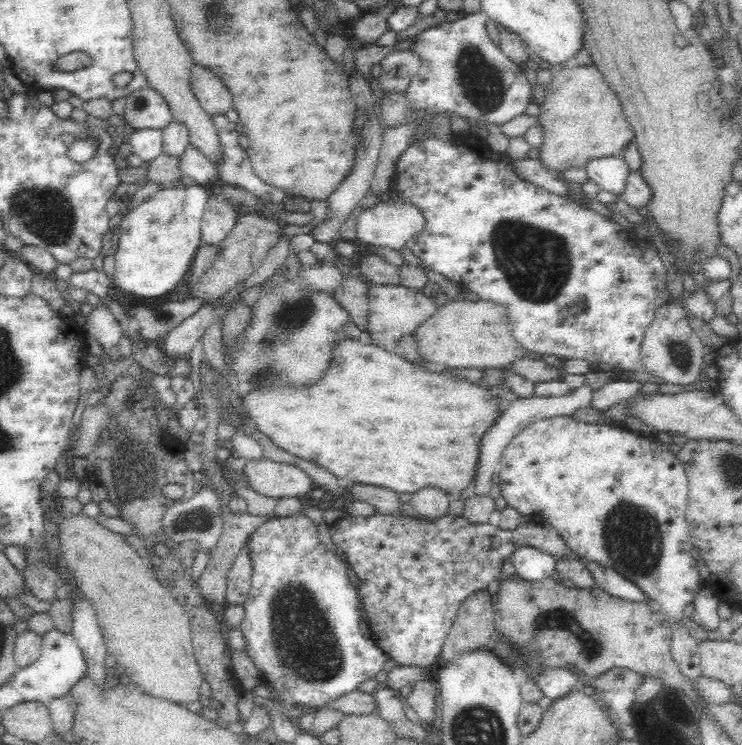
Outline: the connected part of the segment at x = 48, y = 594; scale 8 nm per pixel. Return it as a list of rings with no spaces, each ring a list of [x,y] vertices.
[[[46,562],[37,563],[36,566],[25,566],[22,572],[25,585],[38,600],[52,603],[57,599],[56,591],[60,585],[59,576],[53,569],[46,566]]]

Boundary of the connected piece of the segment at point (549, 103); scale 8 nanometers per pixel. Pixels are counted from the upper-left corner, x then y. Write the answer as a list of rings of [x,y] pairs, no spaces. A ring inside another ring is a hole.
[[[594,63],[554,69],[550,90],[546,92],[546,104],[538,118],[544,124],[544,144],[539,162],[552,172],[564,170],[566,166],[582,168],[598,158],[620,156],[628,141],[634,138],[620,102],[614,99],[611,87],[604,82]]]

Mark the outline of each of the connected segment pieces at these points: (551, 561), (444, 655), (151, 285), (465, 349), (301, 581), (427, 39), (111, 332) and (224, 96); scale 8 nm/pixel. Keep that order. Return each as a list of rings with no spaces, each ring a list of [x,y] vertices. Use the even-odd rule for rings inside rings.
[[[533,546],[516,549],[510,558],[515,568],[515,574],[530,582],[550,577],[557,561],[557,557]]]
[[[486,590],[470,594],[442,646],[438,662],[452,663],[460,654],[480,651],[495,634],[494,598]]]
[[[200,185],[178,189],[160,189],[148,202],[129,210],[121,222],[118,248],[113,252],[115,258],[114,283],[134,296],[156,298],[172,290],[182,289],[187,273],[201,242],[201,226],[206,204],[209,202],[210,190]]]
[[[489,300],[448,301],[418,326],[413,333],[416,348],[433,367],[506,368],[526,358],[529,350],[512,336],[508,328],[508,309]]]
[[[304,513],[294,514],[288,517],[272,517],[263,522],[250,536],[247,541],[247,553],[251,564],[251,587],[248,591],[244,606],[244,619],[241,623],[240,633],[244,635],[244,643],[246,643],[246,654],[250,656],[250,660],[254,663],[258,671],[261,683],[270,686],[278,696],[281,696],[294,708],[302,708],[304,711],[318,711],[331,706],[338,702],[341,696],[350,692],[358,691],[358,686],[370,678],[383,671],[385,663],[389,660],[389,656],[382,651],[372,639],[364,638],[360,625],[360,612],[358,610],[358,593],[346,571],[346,565],[324,547],[324,544],[318,538],[318,530],[312,524],[312,521],[306,517]]]
[[[478,11],[420,32],[420,42],[410,48],[422,59],[422,66],[406,92],[410,108],[450,112],[467,119],[482,118],[499,126],[526,112],[526,107],[531,103],[530,98],[533,97],[532,86],[522,73],[523,67],[512,62],[486,36],[484,24],[488,19],[485,12]]]
[[[106,303],[92,310],[84,329],[88,337],[95,338],[99,342],[103,354],[109,354],[110,350],[120,342],[123,335],[118,319],[110,312]]]
[[[196,64],[192,68],[189,85],[208,117],[214,119],[218,114],[225,115],[233,108],[232,94],[207,67]]]

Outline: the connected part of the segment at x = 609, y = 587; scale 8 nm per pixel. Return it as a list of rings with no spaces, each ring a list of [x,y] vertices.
[[[580,560],[590,571],[593,578],[593,588],[601,588],[624,601],[648,602],[648,596],[627,578],[618,574],[614,569],[602,566],[594,561]]]

